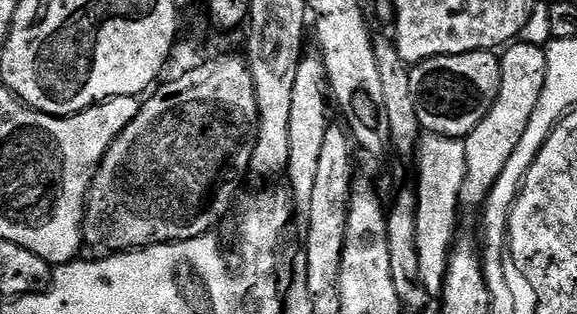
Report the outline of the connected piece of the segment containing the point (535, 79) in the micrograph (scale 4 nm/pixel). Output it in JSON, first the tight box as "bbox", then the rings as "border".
{"bbox":[460,39,548,210],"border":[[[521,39],[505,46],[500,57],[500,95],[496,95],[492,111],[488,111],[488,115],[484,115],[484,119],[480,119],[480,123],[476,123],[474,130],[464,139],[466,174],[464,187],[460,191],[460,205],[463,210],[481,210],[489,199],[494,184],[512,159],[512,153],[516,147],[520,147],[524,131],[528,131],[528,119],[532,119],[532,111],[536,111],[536,103],[540,103],[547,75],[548,59],[543,46]]]}

